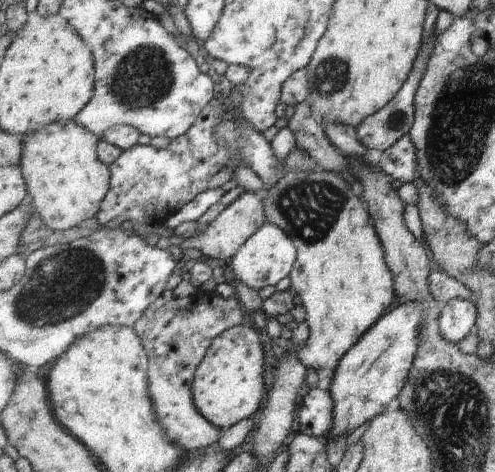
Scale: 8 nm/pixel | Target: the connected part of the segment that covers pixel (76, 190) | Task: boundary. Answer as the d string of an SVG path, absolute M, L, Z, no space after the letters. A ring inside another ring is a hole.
M75 119L54 122L25 137L19 165L28 182L29 201L35 212L39 213L45 224L54 231L72 229L100 212L102 202L110 189L112 172L110 165L105 164L97 154L99 142L100 138L95 133L81 126Z

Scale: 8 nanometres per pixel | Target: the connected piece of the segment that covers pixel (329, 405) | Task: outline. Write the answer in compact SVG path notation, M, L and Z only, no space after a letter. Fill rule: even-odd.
M318 387L311 389L303 398L297 410L299 430L306 435L326 438L333 422L333 397L329 390Z

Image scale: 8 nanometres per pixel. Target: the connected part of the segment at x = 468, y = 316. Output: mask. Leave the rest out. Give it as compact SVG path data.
M454 298L444 303L439 321L442 337L459 344L475 331L477 306L473 301Z

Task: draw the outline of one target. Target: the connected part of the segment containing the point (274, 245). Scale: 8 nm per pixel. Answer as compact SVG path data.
M267 222L239 249L232 258L231 267L235 278L249 288L263 290L287 278L295 268L297 259L298 250L293 239L280 226Z

